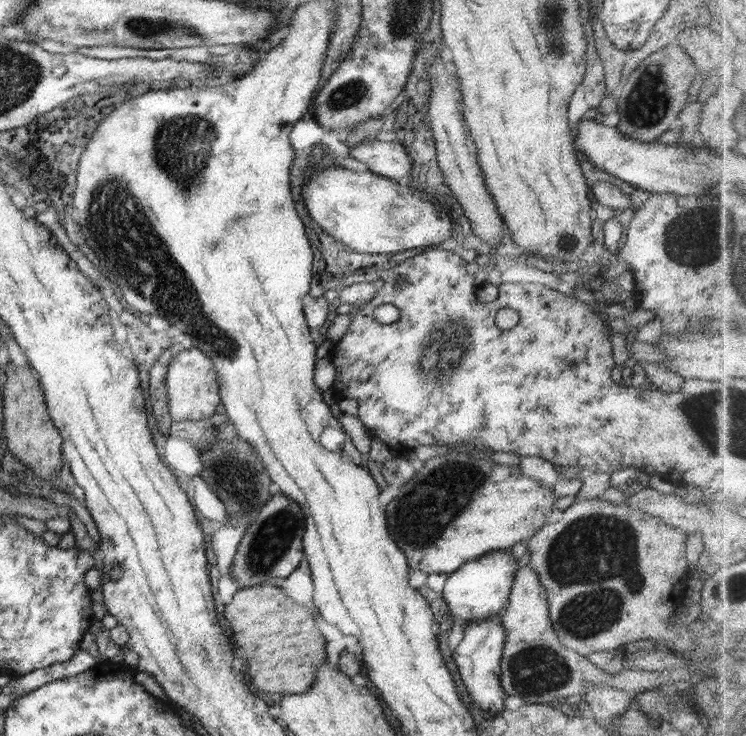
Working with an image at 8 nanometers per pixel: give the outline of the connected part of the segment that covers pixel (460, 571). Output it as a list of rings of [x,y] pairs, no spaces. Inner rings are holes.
[[[496,550],[471,560],[448,575],[442,596],[446,600],[449,616],[462,625],[487,620],[494,614],[500,614],[514,584],[518,562],[509,550]]]

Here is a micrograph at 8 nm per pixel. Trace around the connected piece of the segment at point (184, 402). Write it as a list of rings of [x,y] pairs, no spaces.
[[[192,346],[180,352],[168,366],[166,384],[170,399],[170,415],[173,422],[190,419],[208,419],[216,414],[216,406],[220,404],[218,378],[210,358],[198,348]]]

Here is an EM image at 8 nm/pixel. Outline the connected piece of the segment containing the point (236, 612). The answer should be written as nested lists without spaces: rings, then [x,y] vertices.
[[[256,585],[238,589],[233,596],[232,602],[225,606],[224,618],[228,621],[228,624],[230,624],[230,628],[232,628],[231,640],[233,641],[233,645],[236,650],[244,656],[243,667],[246,667],[247,669],[248,680],[251,686],[258,688],[259,692],[267,694],[272,694],[274,692],[280,692],[282,694],[304,694],[304,692],[308,692],[308,688],[312,686],[312,680],[316,680],[316,668],[328,660],[328,658],[326,658],[326,640],[324,640],[324,636],[318,634],[318,630],[316,630],[315,615],[305,606],[298,606],[298,604],[292,601],[292,598],[288,597],[280,587],[272,585]]]

